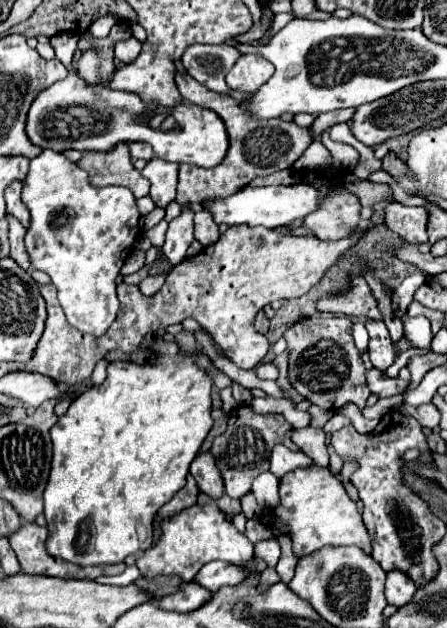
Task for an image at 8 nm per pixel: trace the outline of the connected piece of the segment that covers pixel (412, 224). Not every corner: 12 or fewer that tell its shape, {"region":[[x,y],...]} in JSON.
{"region":[[385,205],[385,227],[409,243],[427,241],[423,207]]}

